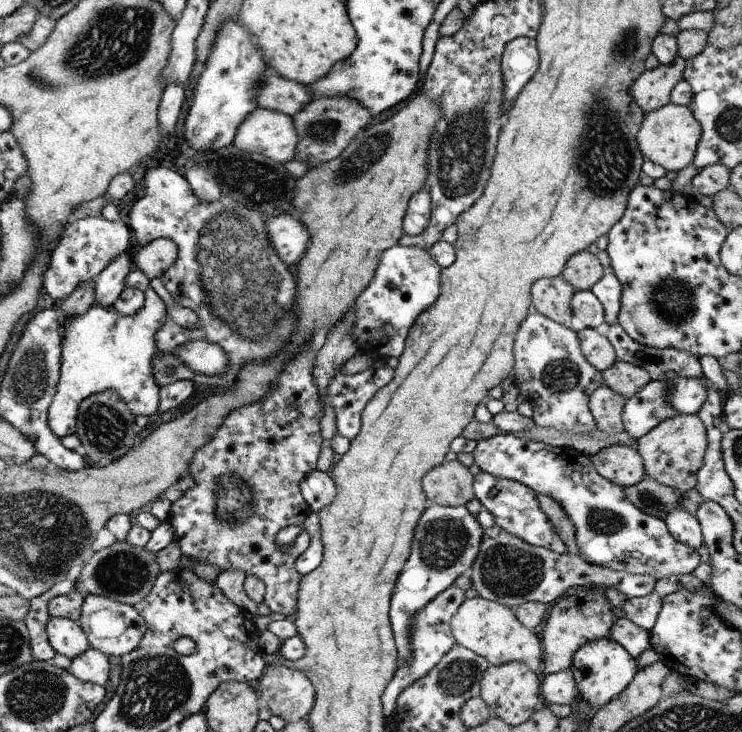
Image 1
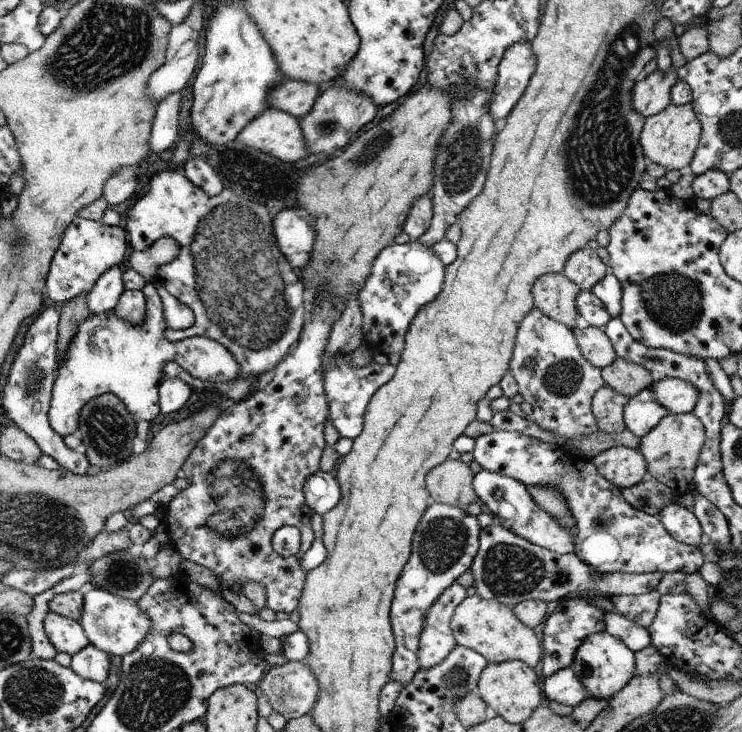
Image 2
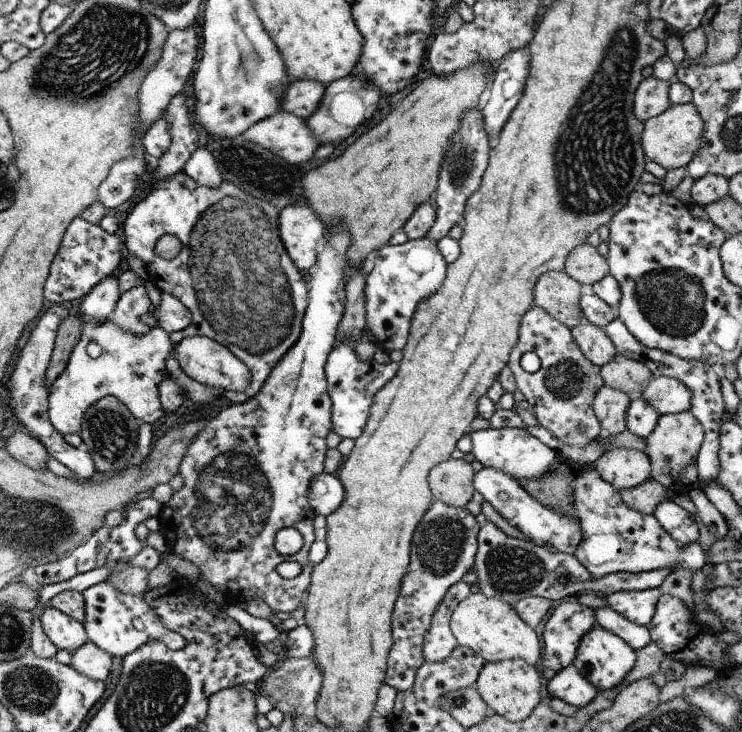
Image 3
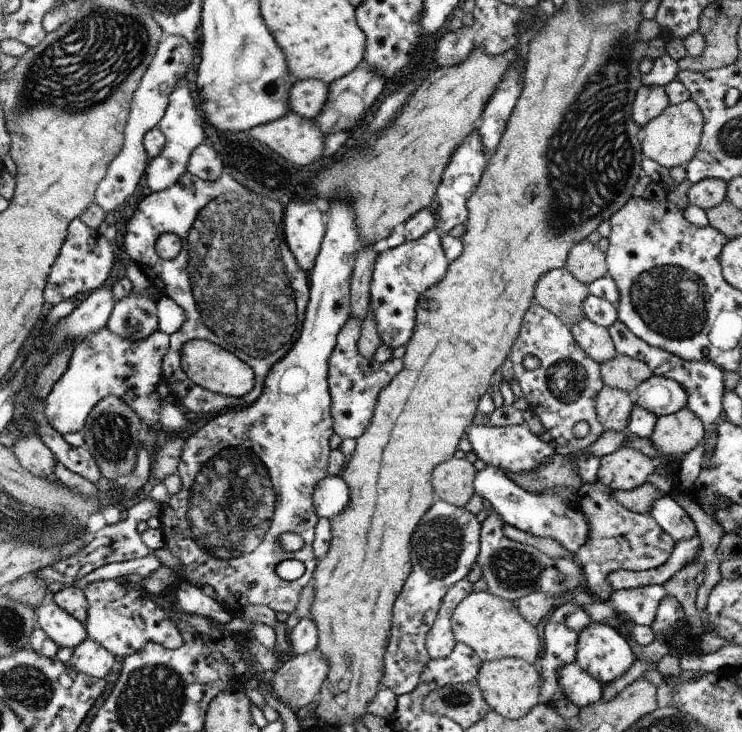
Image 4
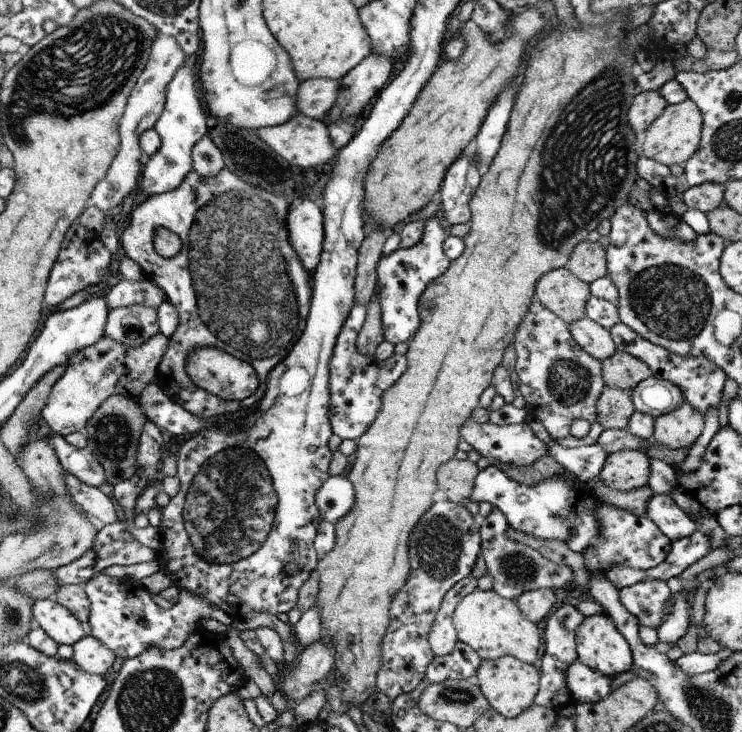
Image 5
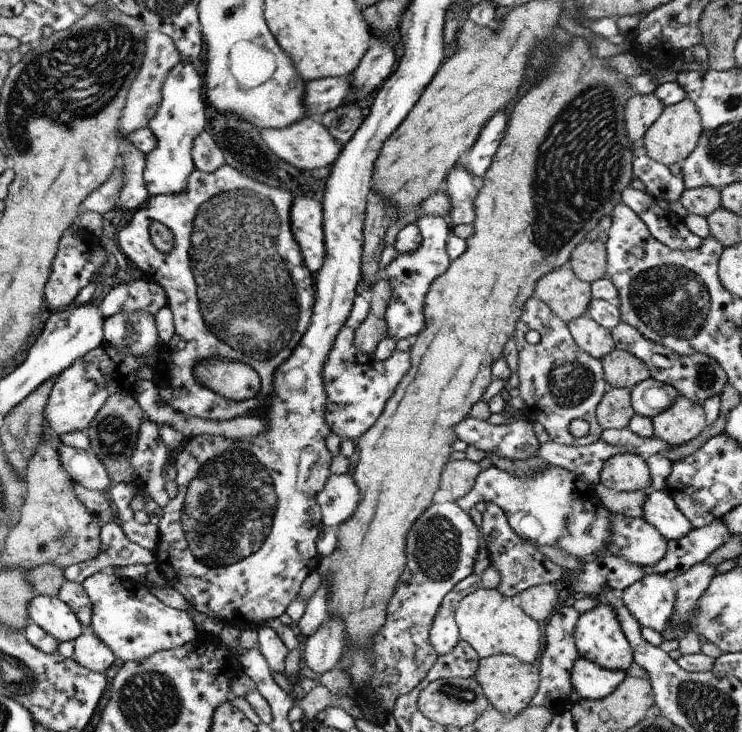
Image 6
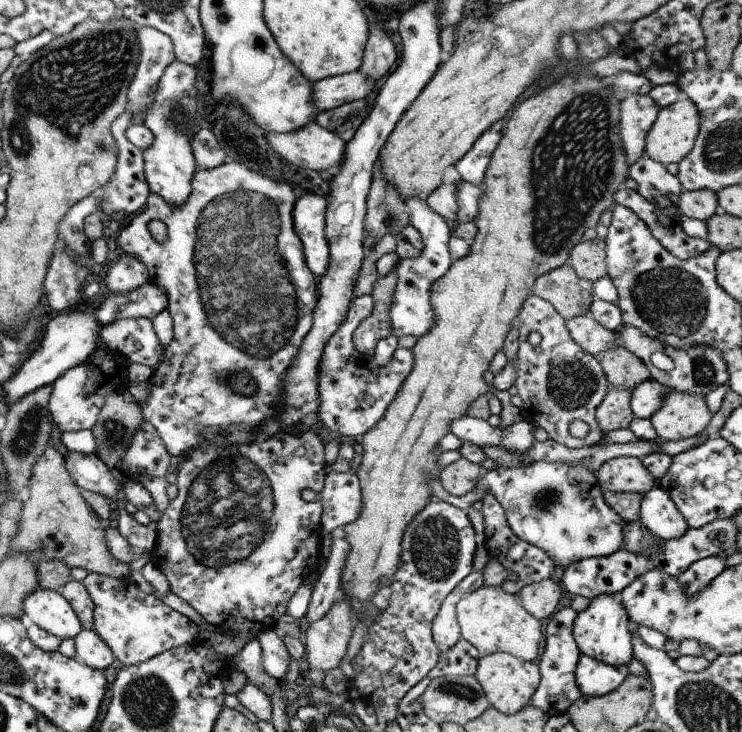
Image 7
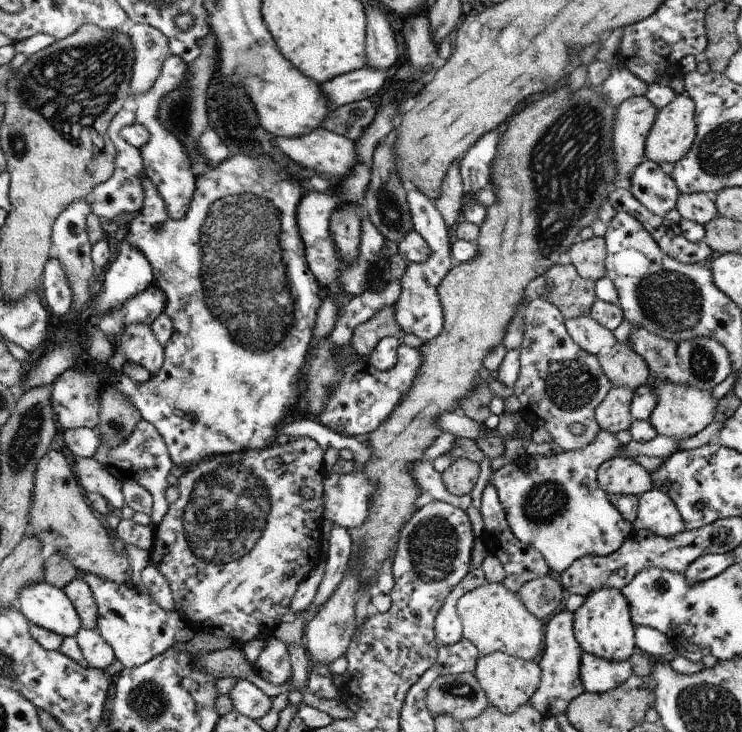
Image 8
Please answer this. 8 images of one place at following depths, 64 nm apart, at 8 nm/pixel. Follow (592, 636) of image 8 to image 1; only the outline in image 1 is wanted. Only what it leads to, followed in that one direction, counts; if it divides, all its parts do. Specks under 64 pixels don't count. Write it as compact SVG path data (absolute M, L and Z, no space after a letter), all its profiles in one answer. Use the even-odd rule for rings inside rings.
M610 637L598 638L582 645L573 656L570 668L579 690L580 700L594 709L602 708L624 690L639 671L636 659Z

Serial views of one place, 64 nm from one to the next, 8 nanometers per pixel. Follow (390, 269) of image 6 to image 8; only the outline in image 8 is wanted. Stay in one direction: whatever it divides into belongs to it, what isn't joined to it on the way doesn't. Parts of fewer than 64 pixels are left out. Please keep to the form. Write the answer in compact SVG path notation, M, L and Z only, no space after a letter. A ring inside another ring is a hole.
M407 185L407 203L411 214L413 229L422 236L431 253L424 262L408 262L399 278L401 293L393 304L394 318L404 334L416 334L420 340L429 341L441 333L443 329L443 312L438 298L437 286L451 268L458 262L451 253L451 243L448 238L448 227L431 198L422 194L415 187Z

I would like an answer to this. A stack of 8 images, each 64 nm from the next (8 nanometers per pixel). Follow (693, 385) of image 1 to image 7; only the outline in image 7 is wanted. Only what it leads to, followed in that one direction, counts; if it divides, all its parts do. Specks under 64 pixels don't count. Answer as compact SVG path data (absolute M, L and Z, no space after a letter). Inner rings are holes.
M652 378L635 386L631 392L631 409L634 417L650 419L663 405L670 388Z

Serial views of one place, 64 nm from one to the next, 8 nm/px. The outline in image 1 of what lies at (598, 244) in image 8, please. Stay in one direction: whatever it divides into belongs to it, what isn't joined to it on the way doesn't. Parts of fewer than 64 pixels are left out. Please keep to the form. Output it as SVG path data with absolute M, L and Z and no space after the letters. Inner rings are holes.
M586 250L576 253L576 256L570 258L570 262L566 262L562 277L576 291L590 291L594 284L605 275L606 271L598 261L598 257Z

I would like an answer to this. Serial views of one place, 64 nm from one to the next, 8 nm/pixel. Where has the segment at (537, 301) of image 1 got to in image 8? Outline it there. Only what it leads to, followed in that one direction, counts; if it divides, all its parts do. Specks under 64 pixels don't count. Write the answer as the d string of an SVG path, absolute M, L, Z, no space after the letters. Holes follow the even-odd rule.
M556 264L532 282L541 299L556 305L566 319L590 316L596 283L583 279L572 264Z

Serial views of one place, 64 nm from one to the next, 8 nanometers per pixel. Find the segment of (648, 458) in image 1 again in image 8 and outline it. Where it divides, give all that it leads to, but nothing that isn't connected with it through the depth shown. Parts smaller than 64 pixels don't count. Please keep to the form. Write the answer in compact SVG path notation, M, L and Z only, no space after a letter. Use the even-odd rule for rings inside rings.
M652 376L648 381L657 396L656 408L652 411L649 421L657 430L658 435L673 438L676 441L687 439L712 423L718 401L712 398L711 391L703 391L690 385L674 384Z

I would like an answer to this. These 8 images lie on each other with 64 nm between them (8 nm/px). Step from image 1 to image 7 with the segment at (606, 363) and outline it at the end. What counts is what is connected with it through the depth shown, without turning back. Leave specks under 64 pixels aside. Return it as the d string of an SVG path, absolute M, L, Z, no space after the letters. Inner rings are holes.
M590 314L568 319L565 325L574 342L588 354L599 357L603 352L612 350L616 346L616 332L596 322Z

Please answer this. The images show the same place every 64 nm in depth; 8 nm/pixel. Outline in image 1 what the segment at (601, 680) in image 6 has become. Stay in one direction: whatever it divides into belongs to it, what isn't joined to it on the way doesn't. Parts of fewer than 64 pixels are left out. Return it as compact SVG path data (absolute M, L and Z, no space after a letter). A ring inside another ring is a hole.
M570 669L557 673L548 673L540 683L541 698L545 705L571 704L580 699L577 684Z

